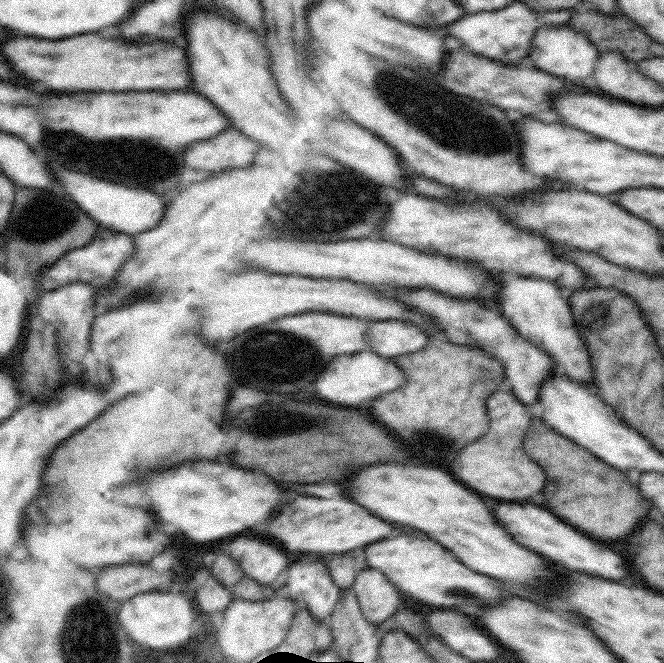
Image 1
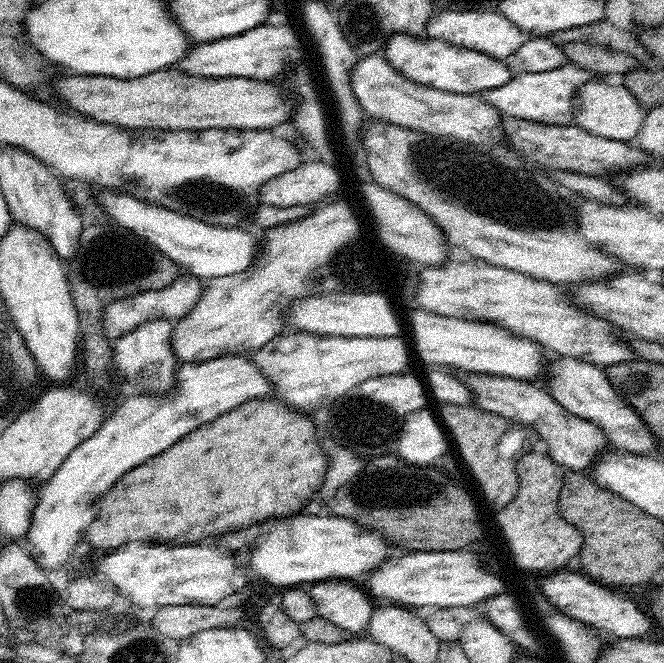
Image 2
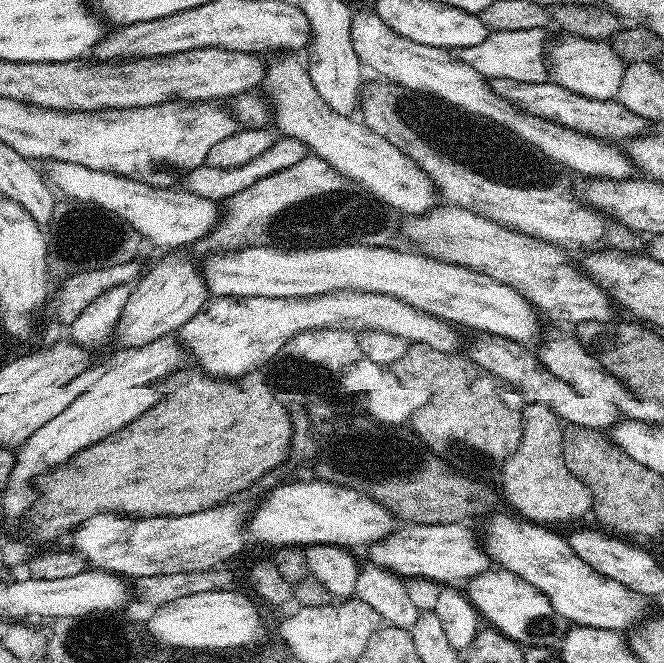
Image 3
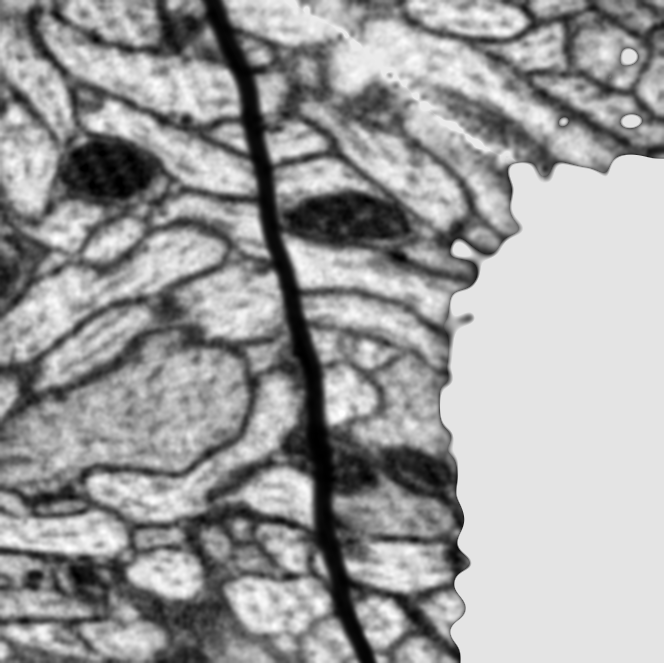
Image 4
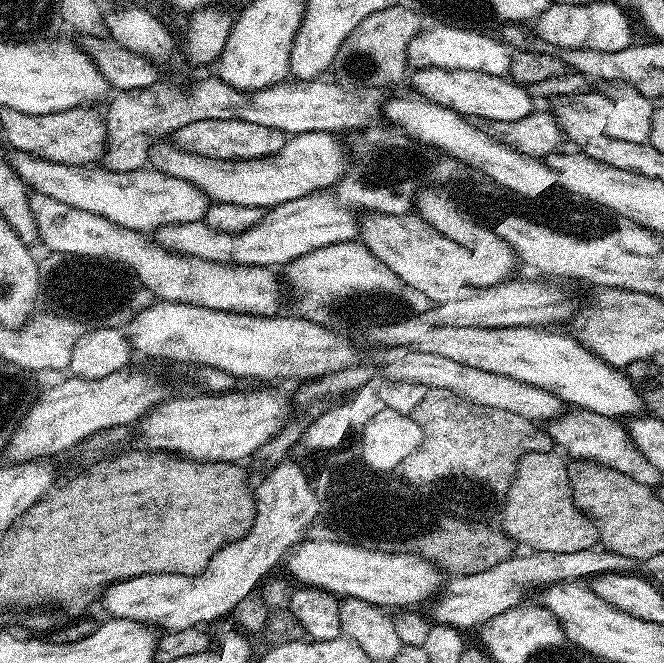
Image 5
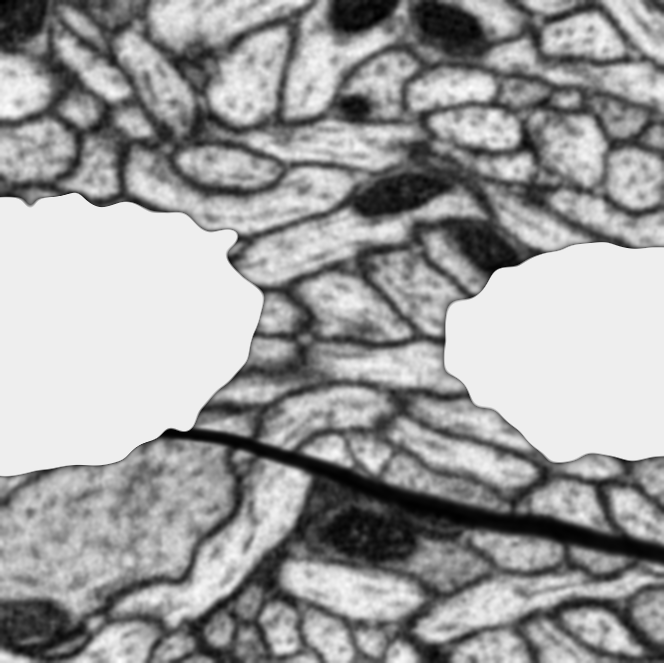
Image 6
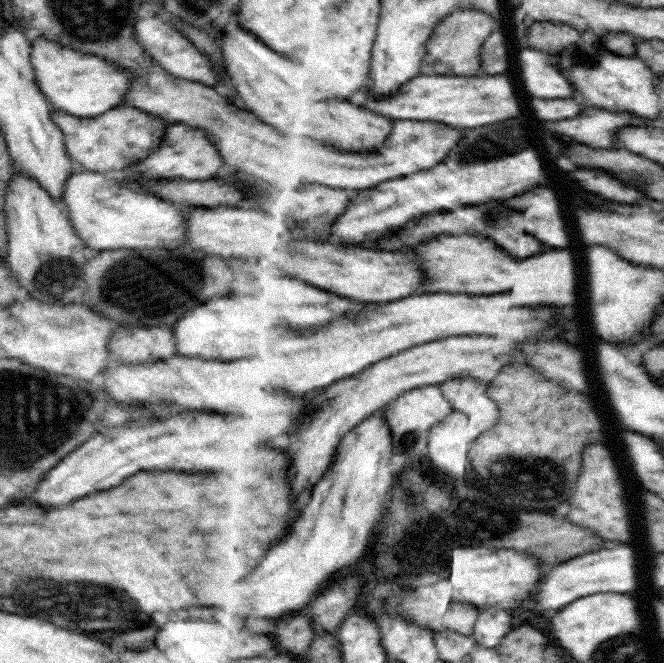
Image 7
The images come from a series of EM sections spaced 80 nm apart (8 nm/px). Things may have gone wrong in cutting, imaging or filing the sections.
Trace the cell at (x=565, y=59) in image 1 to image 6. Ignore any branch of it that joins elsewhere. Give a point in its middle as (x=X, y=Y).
(x=572, y=144)

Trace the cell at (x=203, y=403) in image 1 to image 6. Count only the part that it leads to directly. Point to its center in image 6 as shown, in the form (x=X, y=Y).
(x=104, y=520)

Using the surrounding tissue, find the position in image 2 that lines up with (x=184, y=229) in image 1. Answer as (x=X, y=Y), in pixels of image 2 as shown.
(x=266, y=272)

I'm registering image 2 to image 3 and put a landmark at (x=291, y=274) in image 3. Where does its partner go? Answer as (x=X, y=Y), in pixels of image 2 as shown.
(x=371, y=315)

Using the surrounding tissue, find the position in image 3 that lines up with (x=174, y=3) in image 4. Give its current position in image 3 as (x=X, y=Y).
(x=95, y=62)

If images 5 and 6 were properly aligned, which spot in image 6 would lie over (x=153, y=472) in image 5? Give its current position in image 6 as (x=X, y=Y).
(x=138, y=454)

